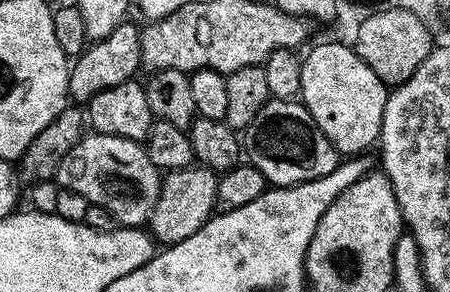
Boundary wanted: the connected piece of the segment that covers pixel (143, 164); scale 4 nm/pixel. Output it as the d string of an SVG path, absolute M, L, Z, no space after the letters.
M87 133L60 160L57 185L87 198L91 206L103 206L126 228L142 228L150 221L152 208L160 196L163 175L154 167L142 142L121 138L115 134Z

